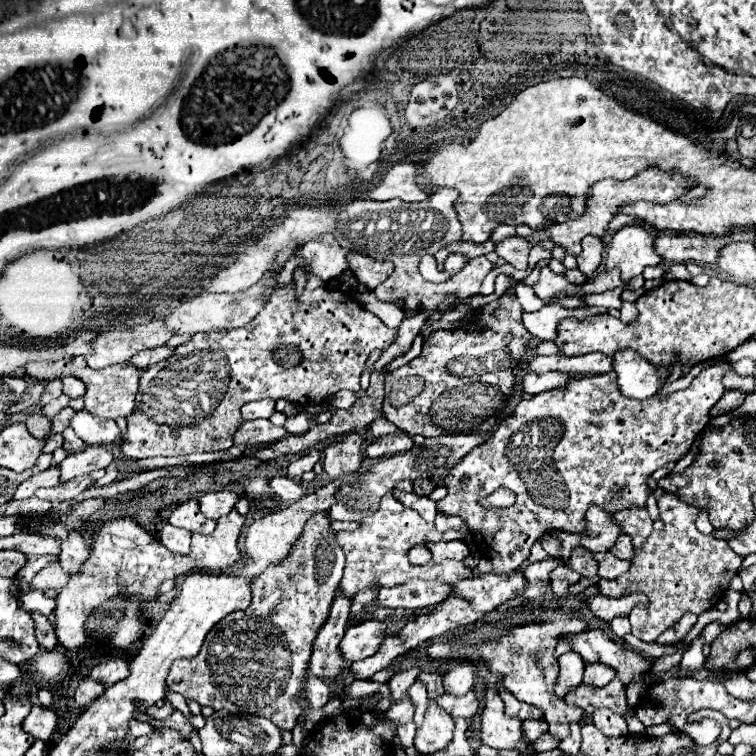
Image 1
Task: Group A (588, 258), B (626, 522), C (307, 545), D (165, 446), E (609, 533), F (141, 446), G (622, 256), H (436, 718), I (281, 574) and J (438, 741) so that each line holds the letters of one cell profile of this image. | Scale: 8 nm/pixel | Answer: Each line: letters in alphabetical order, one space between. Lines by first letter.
A
B
C I
D F
E
G
H J

